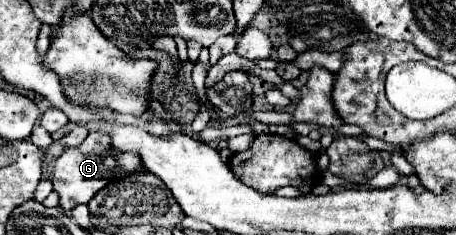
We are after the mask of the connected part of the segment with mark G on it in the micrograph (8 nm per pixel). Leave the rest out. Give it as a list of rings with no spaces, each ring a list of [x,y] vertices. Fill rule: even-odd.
[[[89,133],[81,145],[65,149],[63,155],[55,157],[53,163],[47,161],[47,151],[45,151],[41,169],[43,169],[43,177],[51,177],[53,191],[59,195],[59,207],[65,211],[73,209],[79,203],[89,203],[89,199],[109,181],[121,179],[133,171],[143,171],[139,157],[135,157],[135,153],[119,153],[109,147],[107,133]]]

